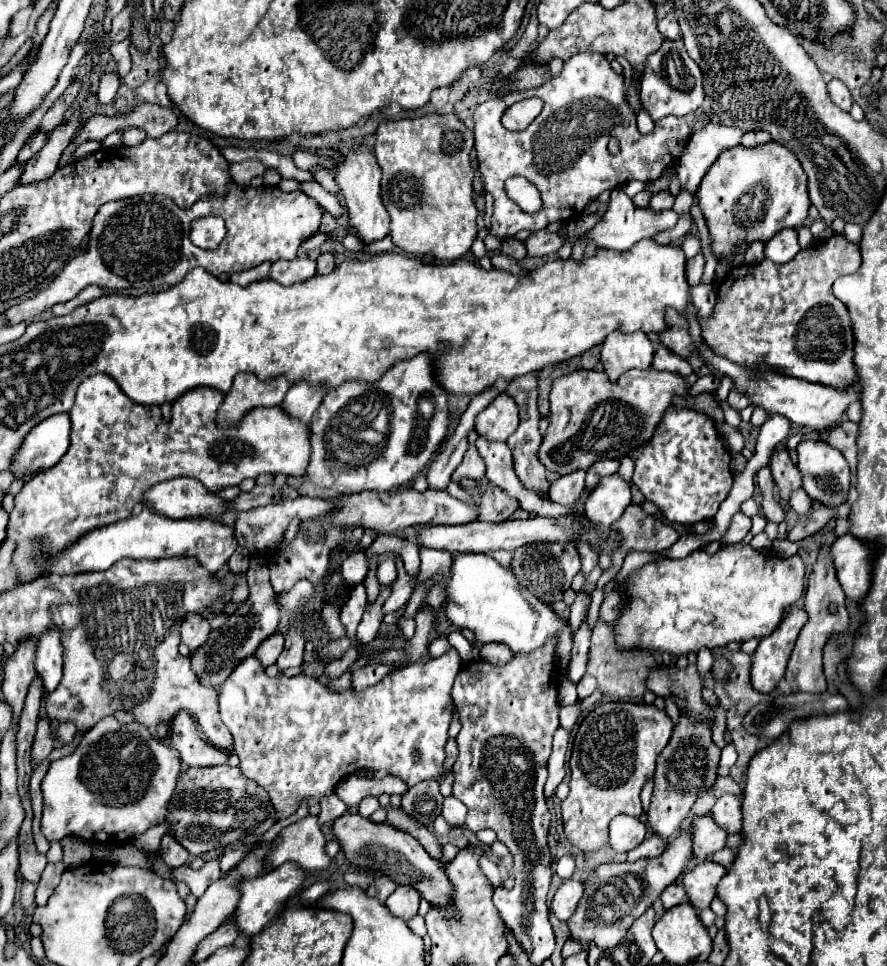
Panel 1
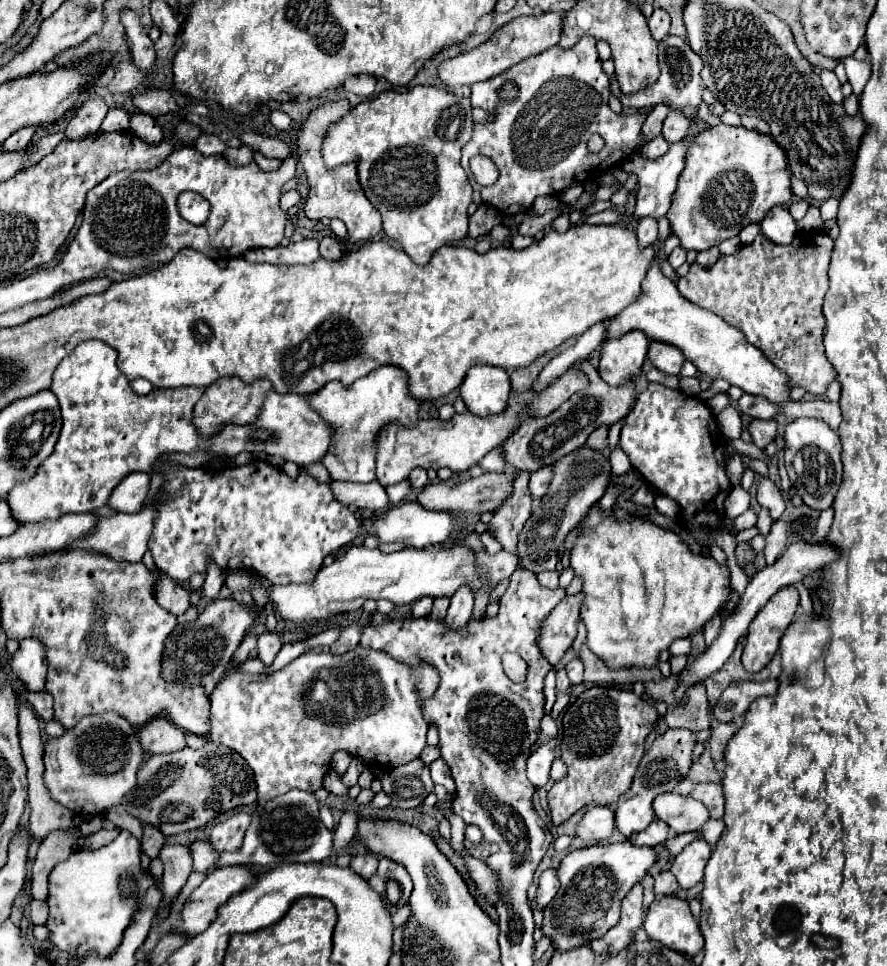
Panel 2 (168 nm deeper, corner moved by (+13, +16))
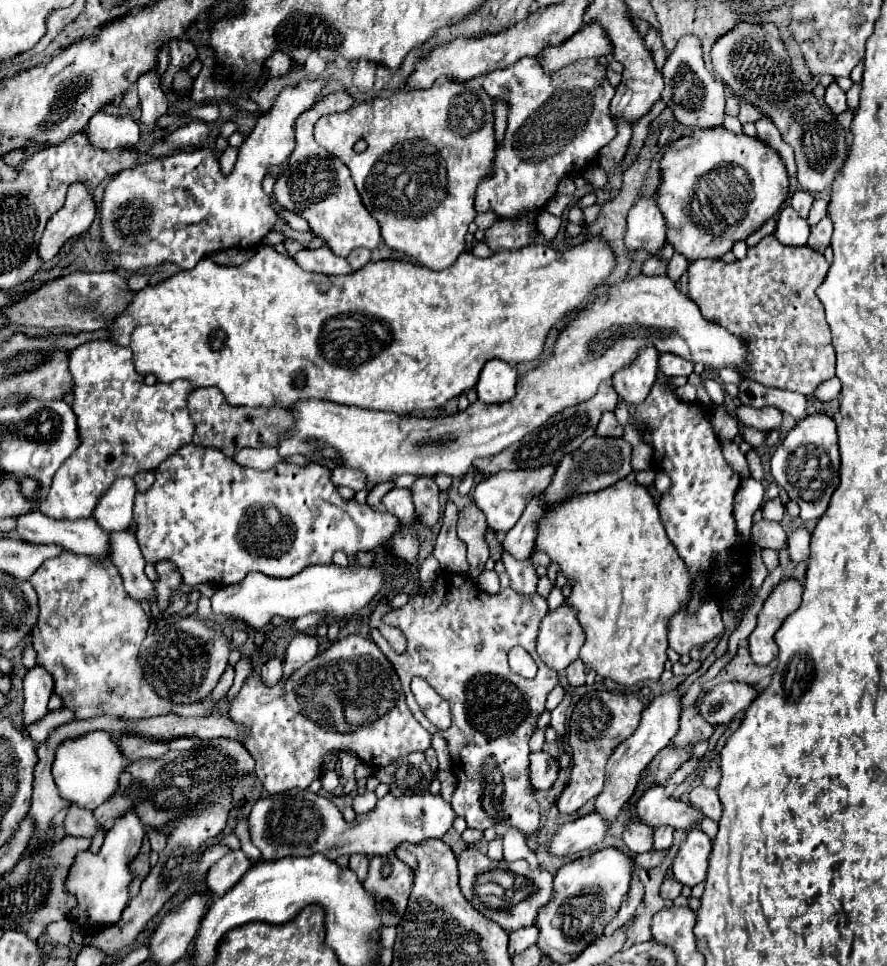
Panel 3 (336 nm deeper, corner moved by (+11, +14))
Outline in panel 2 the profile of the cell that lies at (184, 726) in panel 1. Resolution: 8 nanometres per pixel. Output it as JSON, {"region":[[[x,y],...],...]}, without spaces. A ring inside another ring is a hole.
{"region":[[[161,718],[139,728],[139,740],[143,750],[147,750],[149,754],[167,754],[185,746],[185,732]]]}

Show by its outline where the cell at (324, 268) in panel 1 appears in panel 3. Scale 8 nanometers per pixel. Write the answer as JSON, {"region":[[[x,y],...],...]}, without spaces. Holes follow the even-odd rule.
{"region":[[[357,248],[357,250],[353,250],[353,252],[347,256],[347,262],[349,262],[349,266],[351,266],[353,270],[363,268],[369,260],[371,260],[371,252],[365,250],[365,248]]]}

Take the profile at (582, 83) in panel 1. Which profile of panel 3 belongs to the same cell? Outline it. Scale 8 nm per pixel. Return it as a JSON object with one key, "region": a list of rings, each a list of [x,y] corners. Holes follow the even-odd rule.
{"region":[[[521,58],[509,68],[487,74],[483,78],[483,88],[489,96],[507,100],[511,112],[505,140],[497,144],[493,170],[477,186],[475,196],[477,212],[495,212],[499,218],[511,218],[511,216],[515,218],[541,210],[555,196],[559,180],[567,176],[579,176],[585,168],[595,164],[599,150],[605,144],[609,144],[617,134],[613,116],[609,114],[611,84],[607,82],[605,66],[597,62],[597,58],[585,58],[581,62],[573,62],[553,74],[545,74],[537,58]]]}

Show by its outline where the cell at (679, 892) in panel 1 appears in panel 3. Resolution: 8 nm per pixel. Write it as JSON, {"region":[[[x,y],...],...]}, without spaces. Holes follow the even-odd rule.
{"region":[[[669,876],[663,884],[661,884],[661,898],[665,900],[665,904],[671,904],[679,894],[681,894],[681,882],[677,882],[673,876]]]}

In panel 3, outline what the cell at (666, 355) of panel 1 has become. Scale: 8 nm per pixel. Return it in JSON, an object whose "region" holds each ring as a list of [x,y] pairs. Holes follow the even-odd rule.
{"region":[[[661,354],[659,356],[659,370],[667,376],[689,376],[693,372],[693,362],[677,358],[675,354]]]}

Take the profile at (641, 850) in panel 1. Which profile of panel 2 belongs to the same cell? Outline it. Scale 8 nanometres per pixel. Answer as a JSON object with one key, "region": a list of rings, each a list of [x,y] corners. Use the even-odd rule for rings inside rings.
{"region":[[[653,820],[651,826],[643,832],[639,832],[639,836],[631,836],[631,842],[635,846],[649,846],[655,848],[659,844],[663,844],[669,836],[669,826],[663,820]]]}

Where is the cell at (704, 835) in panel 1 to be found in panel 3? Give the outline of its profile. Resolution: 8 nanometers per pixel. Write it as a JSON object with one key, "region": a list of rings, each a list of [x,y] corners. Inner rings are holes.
{"region":[[[655,786],[641,796],[637,802],[637,816],[653,828],[665,824],[675,830],[693,830],[705,818],[699,808],[667,796],[663,786]]]}

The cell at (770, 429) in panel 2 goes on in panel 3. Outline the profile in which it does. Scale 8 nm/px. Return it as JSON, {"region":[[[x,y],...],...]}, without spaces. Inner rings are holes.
{"region":[[[739,406],[737,416],[745,426],[757,428],[765,434],[779,430],[781,426],[781,412],[775,408],[751,408],[751,406]]]}

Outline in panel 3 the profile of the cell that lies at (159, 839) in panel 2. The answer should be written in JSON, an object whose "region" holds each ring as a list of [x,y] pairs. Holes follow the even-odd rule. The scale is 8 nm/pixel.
{"region":[[[145,834],[141,852],[135,858],[135,862],[131,862],[131,868],[133,868],[135,876],[147,876],[149,874],[149,854],[151,854],[151,846],[149,846],[149,836]]]}

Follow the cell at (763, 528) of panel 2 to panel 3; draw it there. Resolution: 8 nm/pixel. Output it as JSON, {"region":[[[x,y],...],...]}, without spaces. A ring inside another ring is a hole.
{"region":[[[761,520],[757,524],[753,524],[751,528],[751,538],[757,546],[763,546],[763,548],[783,548],[785,546],[785,540],[787,540],[787,534],[783,532],[783,528],[779,526],[779,522],[767,522],[767,520]]]}

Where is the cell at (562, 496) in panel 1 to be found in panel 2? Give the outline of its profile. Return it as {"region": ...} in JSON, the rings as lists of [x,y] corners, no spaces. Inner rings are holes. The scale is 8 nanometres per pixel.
{"region":[[[541,468],[539,472],[531,474],[529,480],[529,492],[533,496],[533,500],[541,498],[547,492],[547,484],[551,482],[551,468]]]}

